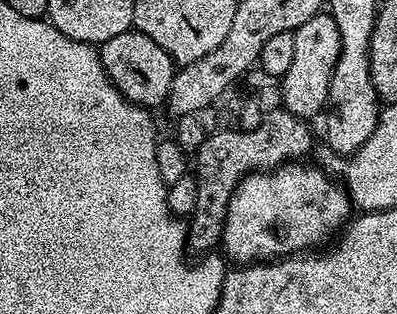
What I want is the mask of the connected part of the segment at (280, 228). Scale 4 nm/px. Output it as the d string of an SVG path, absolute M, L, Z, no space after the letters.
M288 162L280 168L251 172L240 182L229 202L223 223L221 252L228 261L235 260L231 262L242 266L282 260L285 256L297 256L318 249L326 245L352 219L353 205L346 187L338 183L335 185L322 167L307 163L311 162Z

